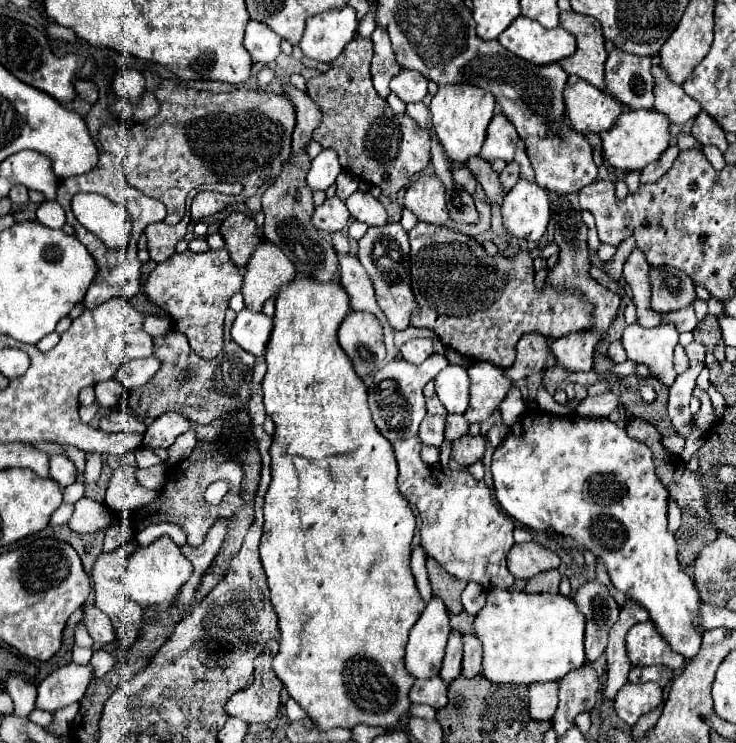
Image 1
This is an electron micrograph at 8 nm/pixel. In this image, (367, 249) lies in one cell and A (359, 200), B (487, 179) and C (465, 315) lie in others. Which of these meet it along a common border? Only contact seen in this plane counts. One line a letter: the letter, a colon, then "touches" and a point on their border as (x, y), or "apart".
A: touches (378, 226)
B: apart
C: touches (410, 279)

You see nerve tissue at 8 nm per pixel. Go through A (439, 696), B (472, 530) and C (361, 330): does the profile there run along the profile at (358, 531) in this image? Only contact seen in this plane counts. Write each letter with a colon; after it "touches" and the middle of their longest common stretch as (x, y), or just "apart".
A: touches (409, 692)
B: touches (397, 475)
C: touches (343, 348)

